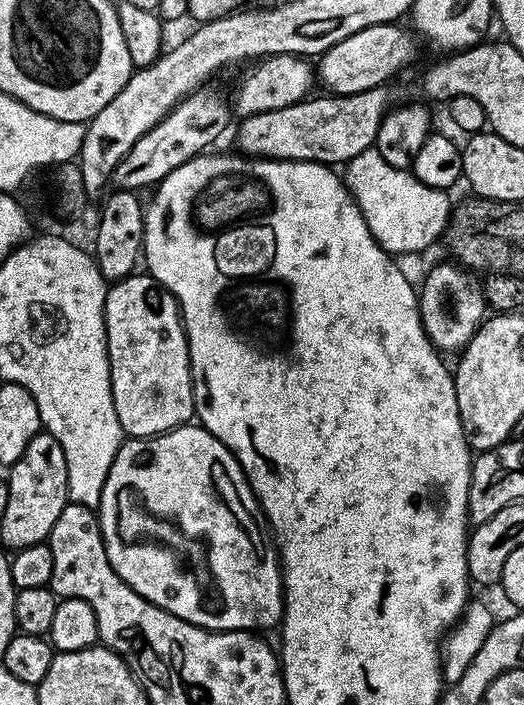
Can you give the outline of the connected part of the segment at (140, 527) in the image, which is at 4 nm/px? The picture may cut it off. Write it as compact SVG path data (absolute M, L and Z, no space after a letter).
M189 422L181 424L179 428L162 432L158 436L125 439L110 466L106 486L102 486L98 515L100 533L106 546L106 558L110 558L110 566L114 566L117 574L133 590L142 594L142 598L146 598L154 606L158 606L186 622L196 624L199 628L209 628L211 632L275 629L284 619L284 577L280 570L280 557L264 514L260 511L260 504L256 500L254 490L250 486L242 466L234 458L234 454L225 444L218 442L218 438L211 436L203 426Z

